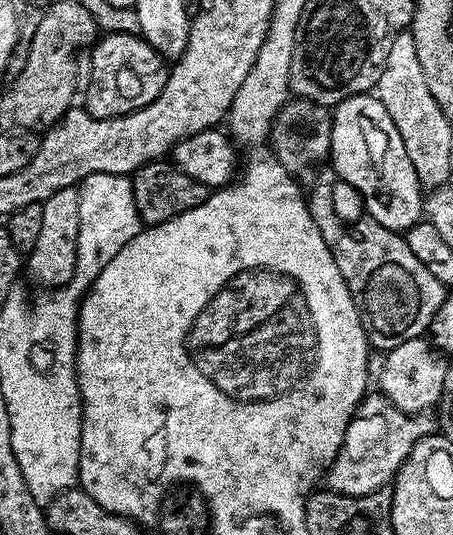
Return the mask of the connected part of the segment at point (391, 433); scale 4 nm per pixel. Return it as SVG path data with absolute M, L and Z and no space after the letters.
M369 392L347 426L339 453L326 472L327 488L344 496L366 496L385 488L395 478L417 441L433 434L435 429L433 416L430 418L426 413L409 415L393 406L383 392Z

